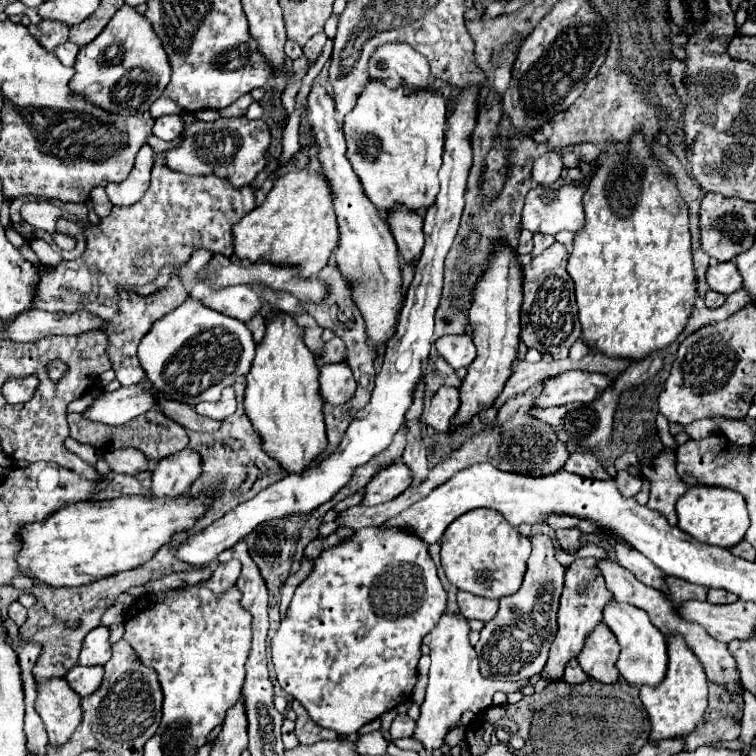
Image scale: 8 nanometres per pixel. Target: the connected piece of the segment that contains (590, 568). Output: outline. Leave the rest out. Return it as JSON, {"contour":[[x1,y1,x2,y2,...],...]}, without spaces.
{"contour":[[581,558,581,560,575,560,567,568,565,588,563,588,563,594,561,594,561,606,559,606,559,614,557,614,559,630,557,630,557,636,555,636,555,640,551,644,549,660,547,660,547,664,545,664,543,672,541,672,541,678,545,678,545,680,557,682,557,680,563,678,565,664,569,660,577,658,577,654,585,646,587,634,591,634,593,628,603,620,603,610,613,600,611,592,605,586,603,574,597,568,597,562,599,562,597,558]]}

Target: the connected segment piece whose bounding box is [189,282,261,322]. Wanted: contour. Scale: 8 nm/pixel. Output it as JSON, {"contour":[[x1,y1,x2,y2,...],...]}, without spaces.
{"contour":[[201,282,193,286,189,296,201,300,207,308,237,318,241,322,247,322,261,308,261,300,257,292,247,286,231,286,231,288,215,290,213,286]]}

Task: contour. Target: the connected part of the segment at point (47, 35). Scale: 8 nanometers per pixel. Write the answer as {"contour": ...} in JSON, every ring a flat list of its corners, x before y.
{"contour":[[43,20,39,24,29,24,29,32,49,52,55,52,59,44,65,44,69,40,69,28,65,28,63,24,53,24,49,20]]}

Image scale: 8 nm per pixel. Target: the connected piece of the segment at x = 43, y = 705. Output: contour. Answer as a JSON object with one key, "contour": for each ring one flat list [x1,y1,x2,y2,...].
{"contour":[[63,678,37,684,35,710,47,728,53,748,61,748,81,724,81,698]]}

